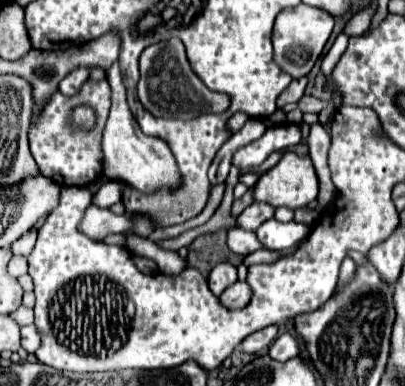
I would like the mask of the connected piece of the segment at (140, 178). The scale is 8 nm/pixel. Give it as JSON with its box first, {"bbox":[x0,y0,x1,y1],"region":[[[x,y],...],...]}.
{"bbox":[102,61,180,193],"region":[[[118,61],[110,65],[110,69],[106,71],[106,79],[112,89],[112,107],[110,107],[110,117],[108,117],[104,139],[102,139],[104,175],[110,179],[122,179],[144,193],[156,191],[160,187],[178,187],[180,175],[178,175],[178,167],[170,149],[166,147],[164,141],[144,135],[130,113],[130,107],[126,101],[126,87],[122,81]]]}

